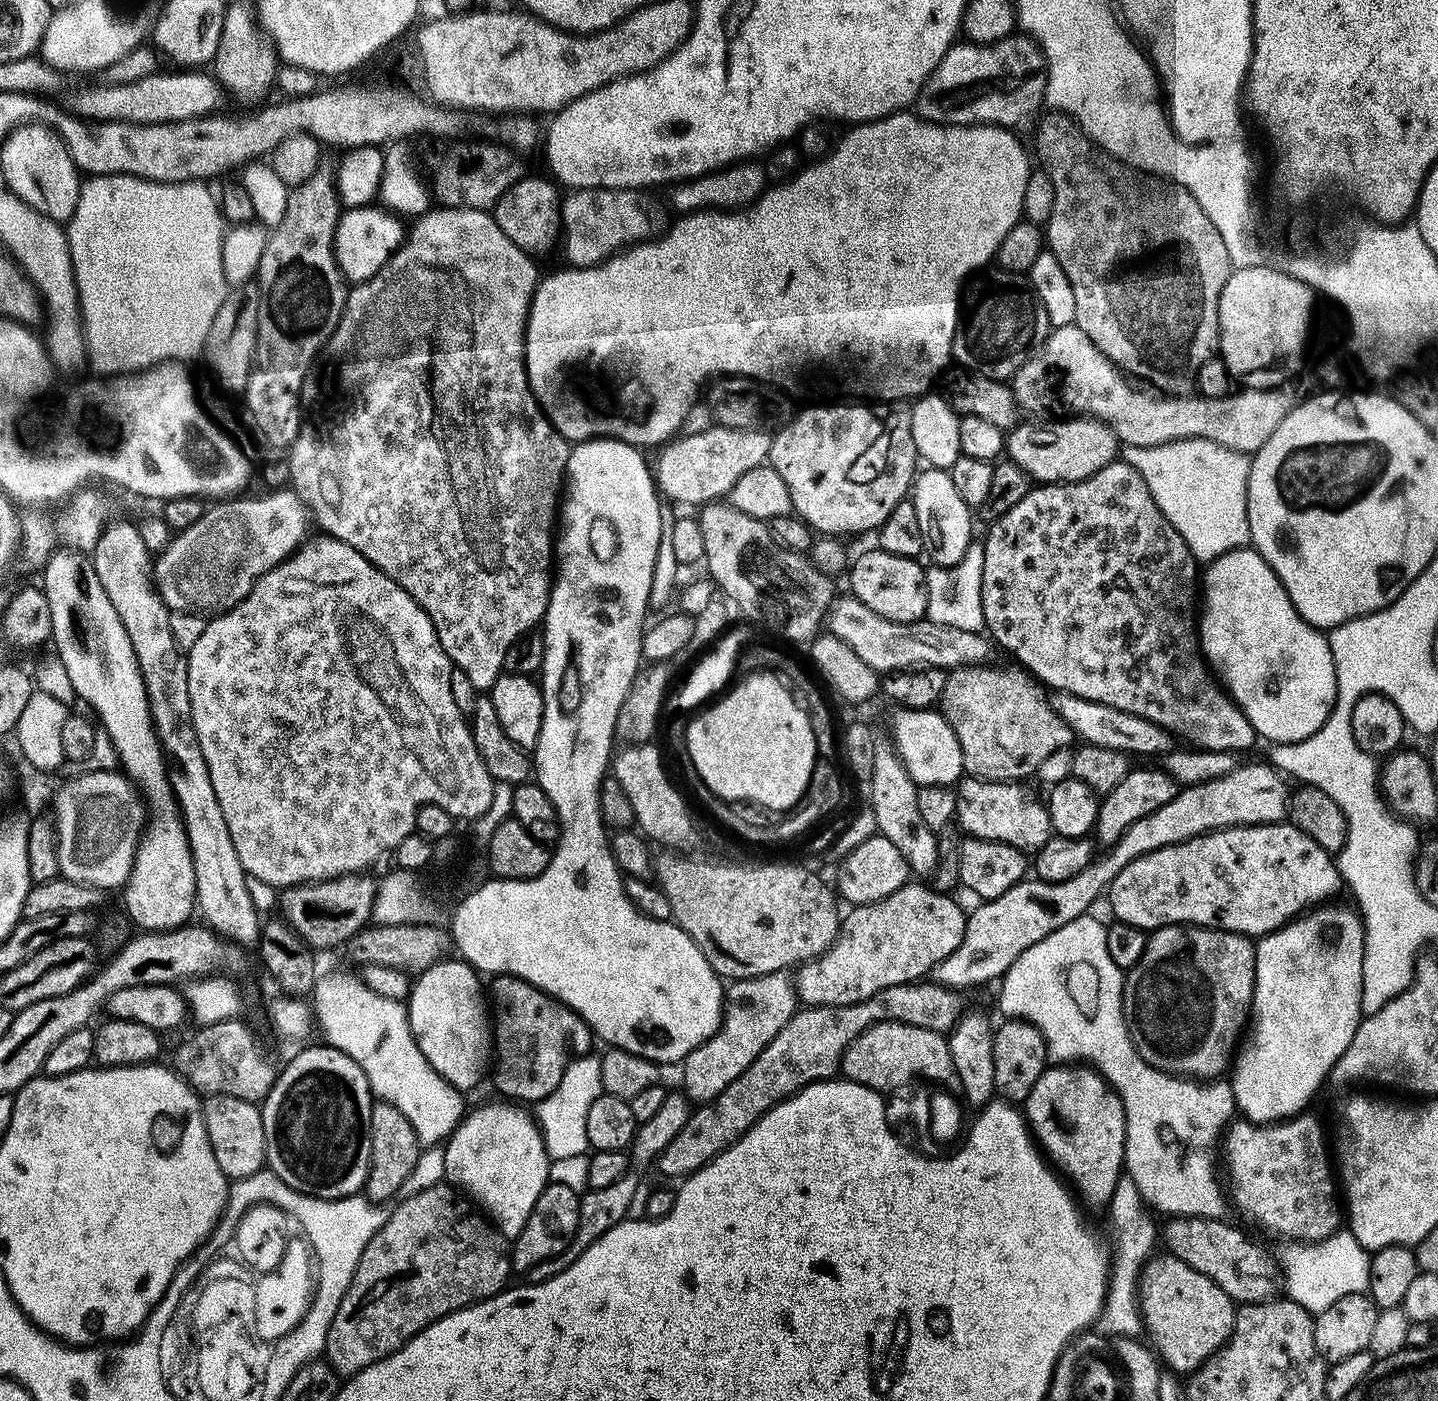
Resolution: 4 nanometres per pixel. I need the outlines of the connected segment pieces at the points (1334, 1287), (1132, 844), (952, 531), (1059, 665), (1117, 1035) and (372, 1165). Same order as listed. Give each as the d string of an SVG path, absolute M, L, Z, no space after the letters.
M1333 1234L1326 1240L1315 1242L1288 1242L1280 1256L1284 1284L1288 1287L1287 1299L1301 1304L1313 1314L1319 1312L1323 1305L1333 1304L1338 1298L1358 1296L1368 1291L1369 1253L1362 1245L1347 1239L1339 1240L1338 1237Z
M1248 764L1237 766L1232 772L1227 772L1224 776L1219 776L1213 780L1207 780L1201 784L1189 784L1181 787L1170 802L1158 806L1146 818L1138 818L1122 834L1122 838L1104 856L1108 864L1123 866L1129 864L1131 860L1137 860L1147 852L1153 852L1159 848L1165 848L1167 844L1181 844L1187 840L1193 840L1195 836L1202 836L1205 832L1214 832L1221 828L1235 828L1245 824L1275 824L1285 819L1290 808L1290 788L1287 788L1285 777L1277 769L1264 764Z
M925 467L923 470L917 471L916 479L912 481L910 499L914 506L914 514L918 514L918 527L922 529L924 547L927 549L926 556L932 559L933 565L941 568L954 566L960 561L968 545L973 543L972 516L974 520L974 512L970 505L962 502L962 494L958 494L958 490L954 487L954 478L951 471L932 467Z
M1117 458L1085 480L1079 480L1073 484L1041 484L1033 487L1024 495L1022 502L1018 502L997 520L991 521L989 528L992 529L989 530L988 537L983 537L982 540L984 546L984 565L982 566L984 628L987 635L993 641L996 639L1006 651L1016 652L1017 658L1021 660L1019 663L1033 677L1039 678L1045 685L1048 683L1049 689L1055 690L1057 686L1064 686L1064 692L1082 698L1082 694L1076 695L1076 690L1088 690L1088 686L1114 686L1106 674L1126 674L1126 672L1130 672L1130 668L1136 668L1136 664L1138 664L1138 670L1142 670L1142 672L1144 672L1146 664L1150 664L1148 672L1154 672L1152 668L1154 668L1154 662L1158 660L1168 666L1170 682L1178 682L1178 684L1182 682L1182 686L1188 688L1186 694L1196 696L1194 698L1194 722L1198 722L1198 734L1210 732L1209 751L1241 754L1240 752L1246 751L1252 743L1257 743L1258 737L1255 730L1252 729L1252 724L1244 713L1238 714L1238 710L1234 710L1236 701L1232 700L1228 706L1229 702L1226 702L1228 693L1222 687L1221 681L1215 675L1206 678L1202 674L1202 666L1198 666L1197 658L1194 658L1194 648L1188 644L1188 640L1193 640L1198 635L1198 616L1195 611L1192 613L1192 603L1195 600L1197 603L1198 600L1198 568L1196 572L1198 561L1186 546L1182 534L1178 534L1178 530L1174 530L1174 526L1166 518L1166 514L1162 514L1158 502L1154 502L1154 494L1150 494L1150 490L1144 479L1140 477L1137 468L1125 464L1123 459Z
M1081 914L1066 926L1054 930L1042 942L1030 946L1011 964L1002 977L1004 989L1000 992L1000 1008L1005 1017L1019 1018L1035 1024L1044 1040L1046 1056L1052 1062L1085 1060L1093 1064L1099 1075L1110 1085L1118 1097L1124 1114L1124 1163L1123 1171L1132 1179L1136 1192L1152 1208L1164 1214L1175 1214L1180 1218L1203 1216L1216 1218L1226 1204L1226 1196L1220 1193L1216 1181L1216 1168L1212 1165L1212 1143L1216 1131L1223 1122L1224 1108L1220 1105L1220 1092L1212 1086L1201 1086L1196 1082L1185 1082L1179 1076L1170 1076L1152 1068L1136 1052L1124 1025L1124 1009L1120 1007L1122 970L1114 966L1106 950L1107 927L1099 924L1089 914Z
M376 1102L372 1108L372 1136L367 1141L368 1145L368 1176L364 1179L362 1189L363 1195L373 1202L384 1202L388 1200L395 1192L399 1193L403 1189L406 1178L410 1178L417 1171L416 1163L420 1160L420 1151L422 1145L416 1139L416 1132L410 1126L410 1122L402 1113L392 1104Z

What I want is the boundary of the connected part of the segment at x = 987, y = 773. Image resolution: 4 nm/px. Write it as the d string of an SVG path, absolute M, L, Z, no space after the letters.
M988 667L951 669L938 701L938 710L958 738L964 772L969 777L1020 782L1023 776L1031 772L1033 775L1047 756L1067 749L1067 744L1074 740L1074 733L1046 696L1044 700L1041 685L1035 679L1029 678L1019 667L1008 668L1005 672L995 672Z

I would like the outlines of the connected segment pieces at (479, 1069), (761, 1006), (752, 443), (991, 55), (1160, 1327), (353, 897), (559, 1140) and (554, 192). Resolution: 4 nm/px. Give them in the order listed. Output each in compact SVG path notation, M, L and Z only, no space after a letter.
M449 958L419 973L406 1001L408 1025L418 1050L447 1084L461 1090L485 1079L490 1064L490 1016L479 979L471 964Z
M775 972L769 976L755 976L753 980L735 981L727 989L727 1004L724 1019L720 1021L720 1030L702 1046L698 1046L682 1062L684 1068L683 1095L693 1105L709 1103L715 1100L758 1054L786 1026L786 1022L797 1011L798 997L791 979L784 972Z
M714 426L702 434L684 436L669 443L663 449L665 452L661 454L660 461L654 464L654 479L659 491L667 499L669 496L680 504L697 506L711 504L727 497L734 482L738 482L738 478L742 478L746 470L754 470L769 463L773 437L768 435L767 431L734 430Z
M1016 34L1009 39L999 40L993 44L974 44L971 42L953 43L952 47L949 48L948 52L942 58L942 62L938 62L938 66L928 75L928 80L920 87L918 106L930 106L932 110L934 110L934 106L936 106L936 108L940 108L940 106L952 106L952 112L954 112L954 106L958 106L956 110L960 110L960 108L964 108L964 106L988 106L988 100L998 100L998 94L1004 94L1004 84L1010 84L1010 82L1014 82L1014 80L1020 80L1020 76L1022 76L1022 80L1024 80L1024 76L1028 76L1028 70L1036 68L1038 64L1045 64L1044 53L1041 52L1040 46L1035 40L1024 34Z
M1171 1254L1164 1256L1153 1255L1144 1263L1140 1272L1138 1283L1138 1307L1143 1331L1148 1331L1147 1339L1154 1349L1157 1357L1169 1364L1171 1371L1176 1374L1191 1374L1204 1363L1207 1356L1213 1356L1215 1352L1228 1340L1232 1333L1232 1327L1236 1321L1237 1305L1206 1274L1198 1274L1194 1266L1186 1266L1178 1257Z
M357 874L355 876L340 876L337 880L322 880L319 884L297 884L294 888L285 888L283 889L282 895L284 896L280 900L280 908L284 911L284 920L289 924L290 927L293 928L295 935L299 937L301 941L309 949L315 950L315 948L336 948L343 945L345 942L352 939L353 936L356 935L357 932L360 931L361 928L365 927L366 921L370 916L370 909L372 907L372 899L376 897L376 889L378 887L377 881L374 879L371 880L371 875L368 874Z
M585 1054L573 1059L568 1066L568 1074L564 1081L546 1099L535 1105L534 1119L540 1125L540 1132L544 1135L544 1149L549 1157L556 1160L572 1160L575 1156L583 1157L589 1151L586 1138L586 1114L596 1097L601 1095L600 1062L592 1054Z
M525 174L514 182L502 194L497 202L494 215L502 234L510 238L524 252L537 254L536 252L548 252L552 247L557 247L562 236L562 221L560 218L560 205L562 192L559 192L548 180L540 176Z

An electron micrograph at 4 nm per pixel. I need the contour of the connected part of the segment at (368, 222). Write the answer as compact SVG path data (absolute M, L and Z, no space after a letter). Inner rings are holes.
M376 206L363 208L348 208L341 211L340 221L334 234L334 250L336 251L336 266L348 282L363 282L369 280L392 253L396 252L404 242L406 224L399 215ZM380 211L380 212L379 212Z

